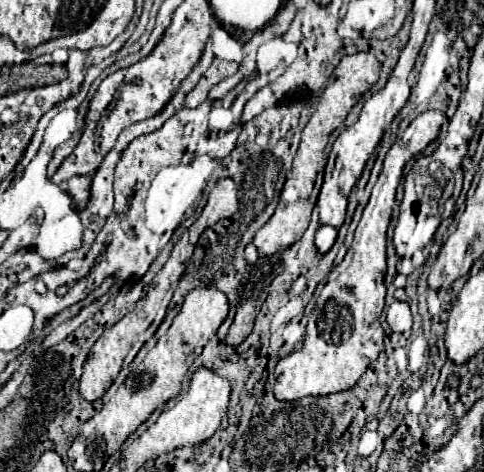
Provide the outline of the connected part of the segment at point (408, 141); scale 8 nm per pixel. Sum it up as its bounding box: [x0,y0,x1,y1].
[273,111,441,401]

